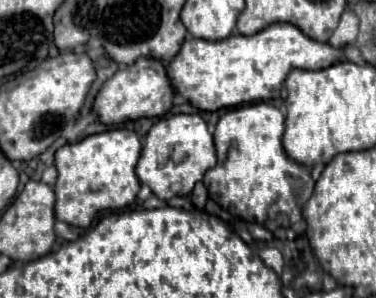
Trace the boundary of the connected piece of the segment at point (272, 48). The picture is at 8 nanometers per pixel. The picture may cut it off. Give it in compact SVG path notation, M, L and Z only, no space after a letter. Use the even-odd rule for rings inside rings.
M277 22L253 36L229 36L219 42L211 40L185 40L179 54L173 58L171 78L179 86L179 94L189 98L199 110L221 110L249 102L265 102L277 98L287 74L293 68L321 70L341 62L345 50L331 44L317 42L305 36L297 26Z

